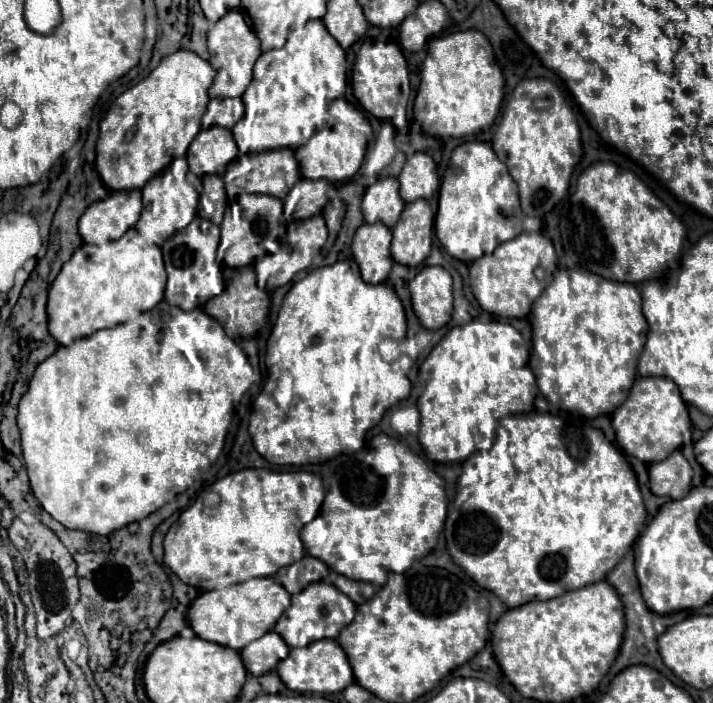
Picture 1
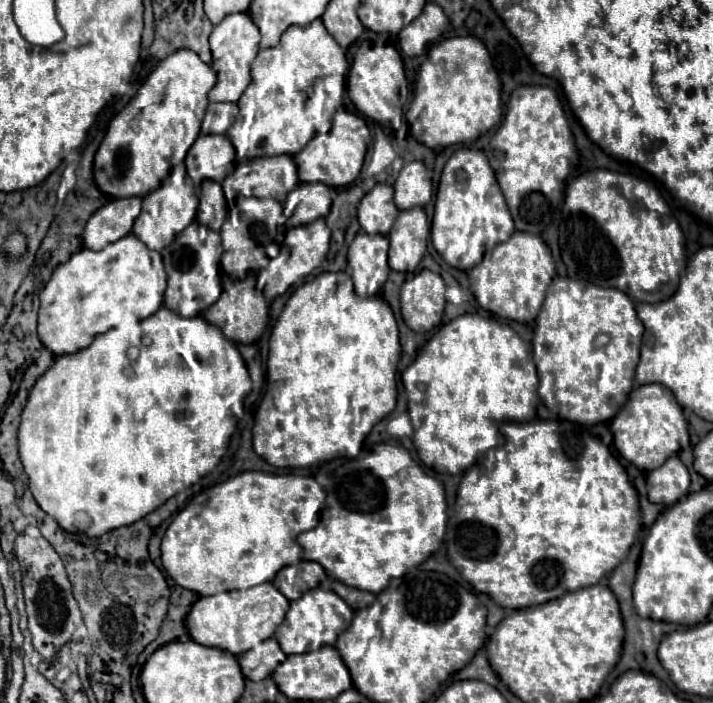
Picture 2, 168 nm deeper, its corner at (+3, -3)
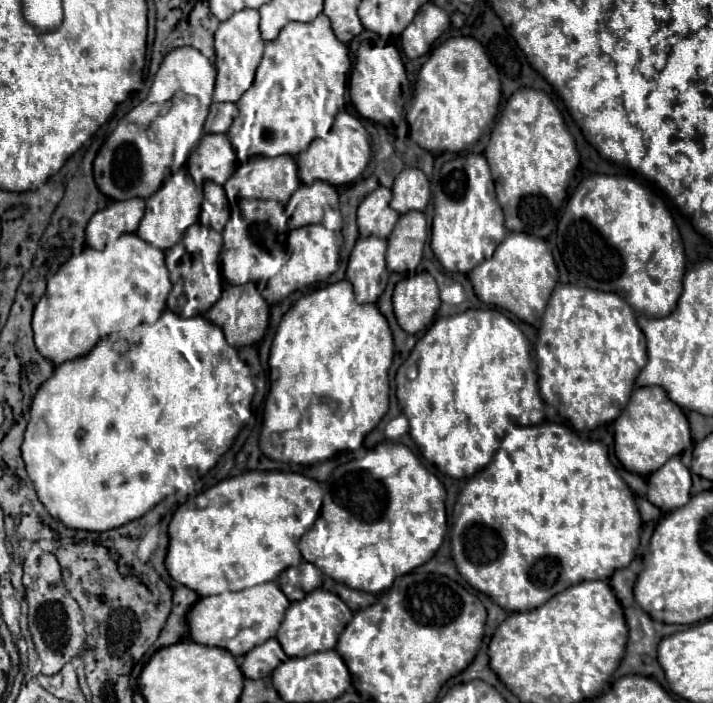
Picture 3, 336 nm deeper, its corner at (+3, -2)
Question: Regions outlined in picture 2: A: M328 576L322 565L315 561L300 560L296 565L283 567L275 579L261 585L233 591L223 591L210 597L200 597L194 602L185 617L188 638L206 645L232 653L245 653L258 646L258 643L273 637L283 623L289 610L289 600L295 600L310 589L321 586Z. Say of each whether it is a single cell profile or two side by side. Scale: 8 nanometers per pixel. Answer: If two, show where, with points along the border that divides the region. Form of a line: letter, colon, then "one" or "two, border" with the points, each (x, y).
A: two, border (272, 581), (280, 591), (288, 600)

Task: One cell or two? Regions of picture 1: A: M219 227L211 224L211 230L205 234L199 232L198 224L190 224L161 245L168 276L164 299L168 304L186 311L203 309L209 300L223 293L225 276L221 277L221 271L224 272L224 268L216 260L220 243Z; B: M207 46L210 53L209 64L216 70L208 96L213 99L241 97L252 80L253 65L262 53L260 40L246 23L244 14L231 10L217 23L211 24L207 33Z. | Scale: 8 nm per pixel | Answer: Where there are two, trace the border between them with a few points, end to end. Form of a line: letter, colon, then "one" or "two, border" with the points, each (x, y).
A: one
B: one

